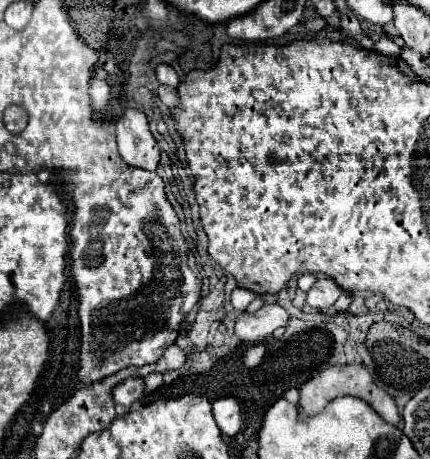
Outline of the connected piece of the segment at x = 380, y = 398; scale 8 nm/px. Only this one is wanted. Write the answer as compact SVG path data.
M338 364L338 366L330 366L330 370L324 370L322 374L314 376L312 380L308 380L302 388L300 388L300 406L302 406L302 416L312 416L318 414L326 404L330 404L330 400L338 398L338 396L356 396L366 400L386 422L400 426L402 418L398 414L396 402L392 396L388 396L382 388L376 386L376 382L372 380L372 376L368 374L368 370L362 364Z

